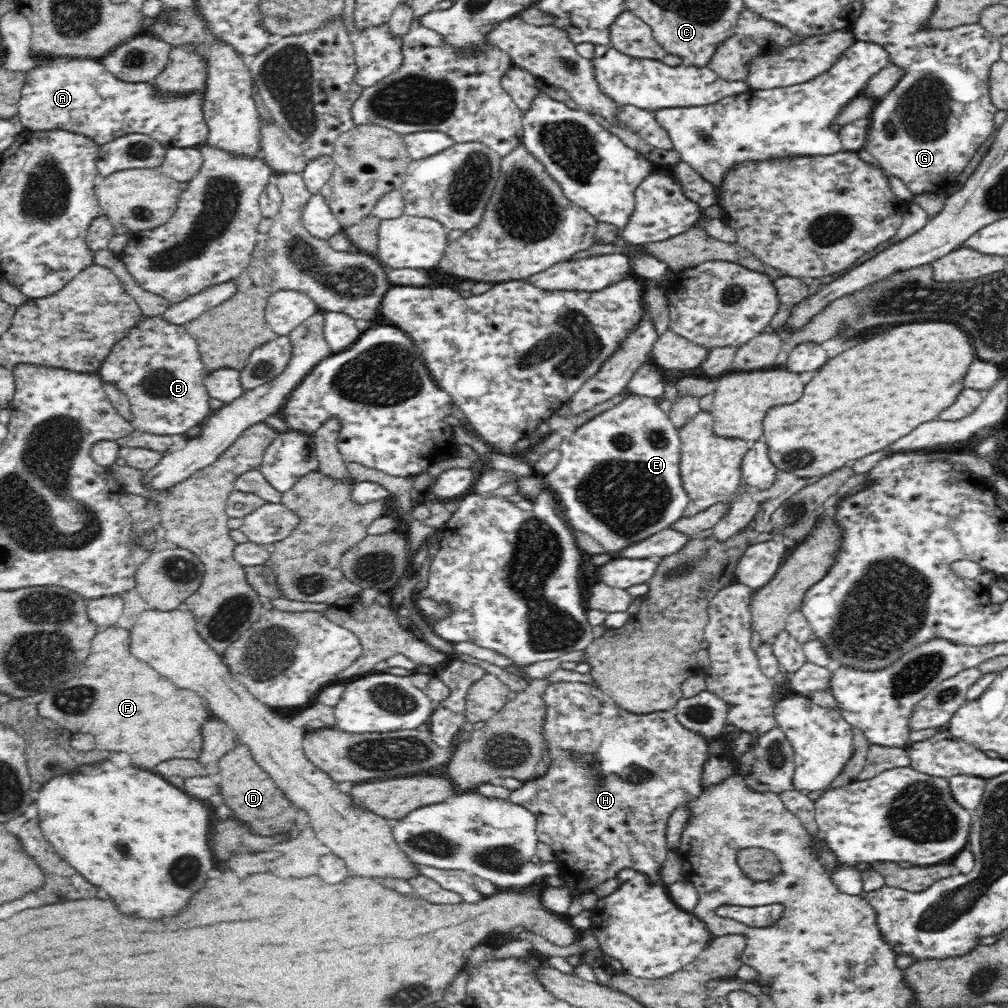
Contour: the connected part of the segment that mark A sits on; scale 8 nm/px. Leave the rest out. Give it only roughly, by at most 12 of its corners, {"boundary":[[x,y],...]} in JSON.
{"boundary":[[40,57],[23,130],[98,146],[129,134],[207,142],[203,92],[161,98],[99,59]]}

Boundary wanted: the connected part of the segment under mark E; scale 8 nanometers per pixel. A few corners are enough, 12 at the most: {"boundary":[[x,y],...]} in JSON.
{"boundary":[[630,394],[543,476],[609,555],[690,502],[659,398]]}

